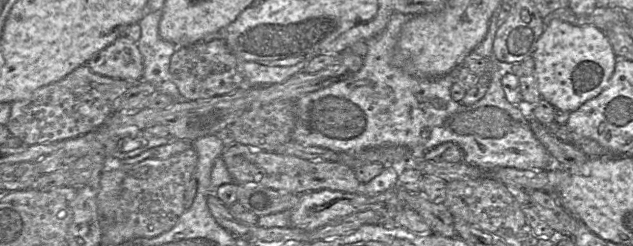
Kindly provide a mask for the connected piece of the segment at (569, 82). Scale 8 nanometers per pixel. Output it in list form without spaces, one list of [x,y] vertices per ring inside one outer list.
[[[553,19],[545,26],[531,57],[541,98],[555,109],[568,112],[577,110],[606,88],[617,61],[604,31],[590,24],[574,25],[560,19]]]

